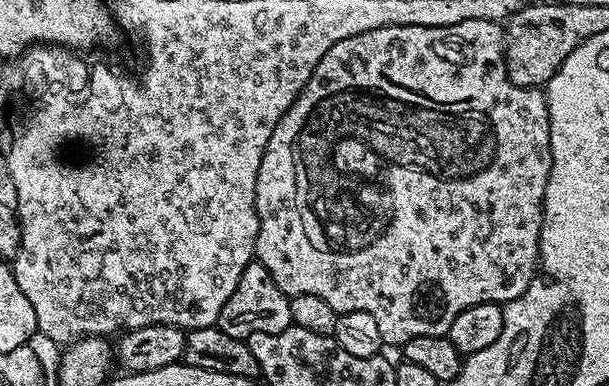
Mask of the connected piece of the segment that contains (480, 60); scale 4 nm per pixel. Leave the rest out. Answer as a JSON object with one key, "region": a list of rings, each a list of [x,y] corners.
{"region":[[[487,18],[470,19],[464,23],[454,24],[446,27],[420,27],[420,26],[382,26],[367,30],[361,34],[354,34],[344,40],[338,40],[318,60],[318,64],[313,66],[312,74],[308,77],[308,82],[301,88],[300,94],[292,102],[292,106],[276,122],[268,141],[264,145],[264,154],[260,157],[260,167],[256,172],[256,192],[254,207],[258,220],[257,232],[254,243],[255,261],[262,267],[263,273],[283,294],[309,294],[310,296],[322,296],[330,308],[334,308],[339,313],[346,312],[370,312],[374,316],[374,324],[378,324],[381,343],[388,342],[396,348],[403,347],[406,340],[414,336],[434,336],[435,338],[445,337],[449,327],[463,310],[471,306],[483,306],[485,304],[503,304],[513,302],[516,299],[517,291],[522,284],[527,283],[533,277],[534,271],[538,266],[538,231],[542,217],[542,191],[548,177],[549,159],[546,157],[546,143],[548,141],[548,111],[546,109],[546,98],[539,89],[524,89],[516,87],[509,78],[506,69],[506,54],[500,49],[505,49],[506,34],[500,30]]]}

